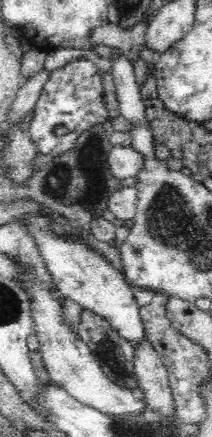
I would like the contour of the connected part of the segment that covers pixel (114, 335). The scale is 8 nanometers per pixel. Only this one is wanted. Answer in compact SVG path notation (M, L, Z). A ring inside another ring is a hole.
M84 309L79 324L76 326L80 341L84 342L91 350L92 357L99 363L103 372L111 381L119 385L120 388L133 390L138 386L134 373L135 350L127 341L113 329L107 319L93 313L91 309Z

